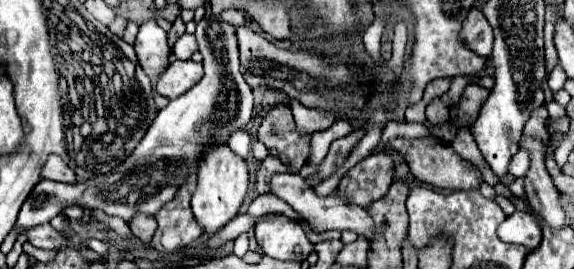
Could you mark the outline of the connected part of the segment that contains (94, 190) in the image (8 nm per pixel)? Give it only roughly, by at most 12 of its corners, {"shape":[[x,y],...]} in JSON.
{"shape":[[203,16],[205,76],[171,100],[109,176],[41,180],[17,230],[71,204],[153,216],[205,142],[251,120],[235,26]]}

